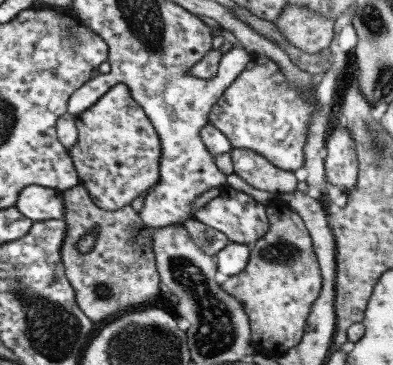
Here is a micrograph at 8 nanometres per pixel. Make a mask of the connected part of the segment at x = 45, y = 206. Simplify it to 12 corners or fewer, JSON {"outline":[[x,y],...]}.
{"outline":[[29,185],[17,210],[32,221],[61,220],[62,191]]}

